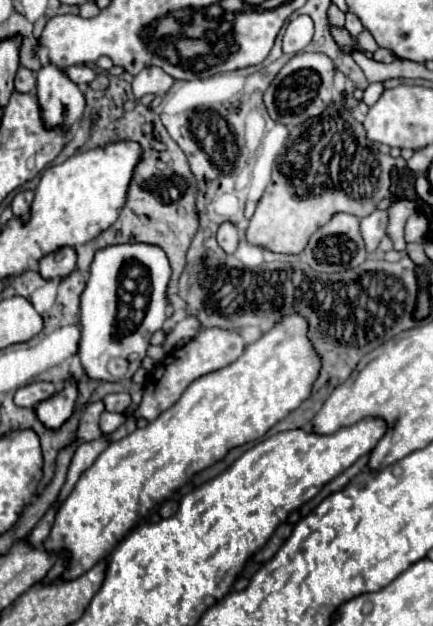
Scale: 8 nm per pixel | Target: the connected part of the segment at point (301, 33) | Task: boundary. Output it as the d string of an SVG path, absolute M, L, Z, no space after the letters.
M294 16L284 32L282 38L282 50L284 54L298 54L302 52L314 34L314 24L310 20L310 16Z

